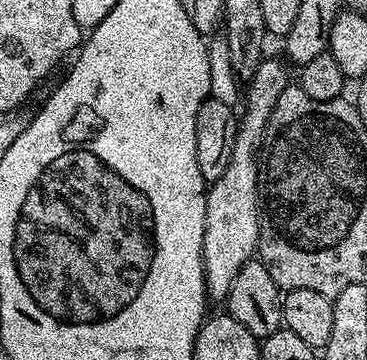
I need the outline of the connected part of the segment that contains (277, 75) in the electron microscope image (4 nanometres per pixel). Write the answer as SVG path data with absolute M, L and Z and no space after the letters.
M265 57L258 64L254 76L247 79L244 114L239 115L234 140L234 156L226 172L207 187L206 232L204 233L204 289L207 297L227 299L234 284L234 276L248 262L253 261L260 244L260 199L258 187L262 182L262 166L258 155L264 149L264 128L272 114L278 96L290 84L288 70L276 58Z

